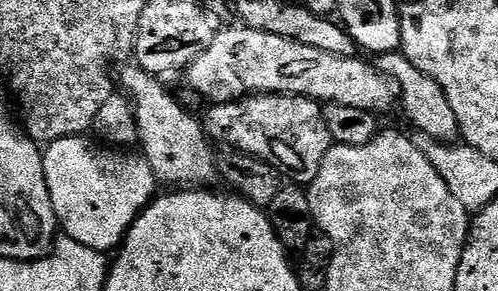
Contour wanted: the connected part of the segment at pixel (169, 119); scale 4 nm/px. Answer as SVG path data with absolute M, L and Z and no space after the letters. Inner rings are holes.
M134 65L126 75L126 87L134 94L138 105L132 115L138 118L138 135L142 138L141 150L152 165L159 184L170 185L206 185L220 168L215 162L216 147L208 134L207 128L190 111L185 111L170 96L168 88L162 84L159 76L143 71ZM211 143L211 144L210 144ZM214 145L214 146L213 146ZM198 182L198 183L194 183Z

